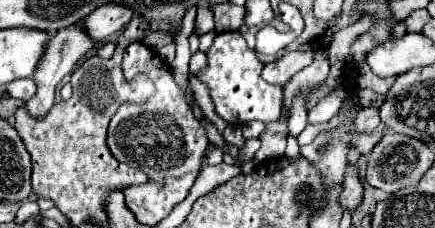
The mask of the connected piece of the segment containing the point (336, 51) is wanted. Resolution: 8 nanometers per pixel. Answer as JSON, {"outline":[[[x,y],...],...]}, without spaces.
{"outline":[[[361,18],[357,24],[347,26],[343,30],[337,30],[331,38],[331,46],[329,46],[329,62],[331,64],[345,64],[347,56],[349,56],[349,48],[355,44],[355,40],[369,32],[375,26],[375,20],[371,18]]]}

